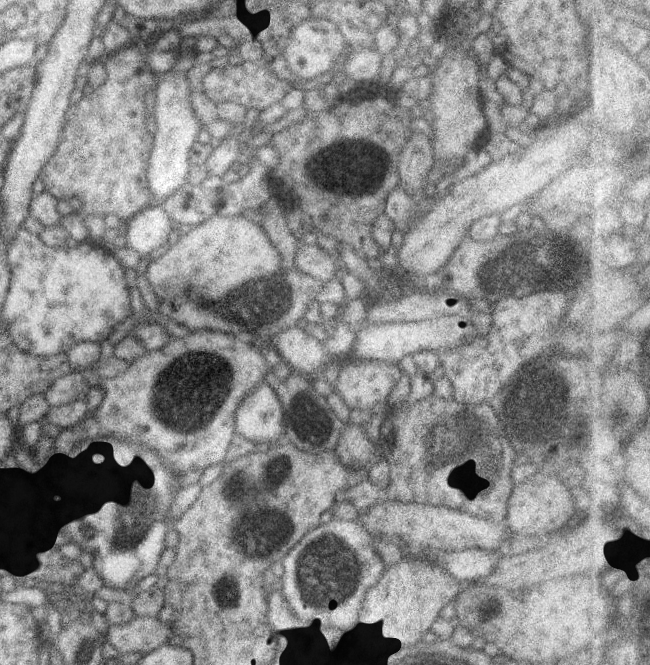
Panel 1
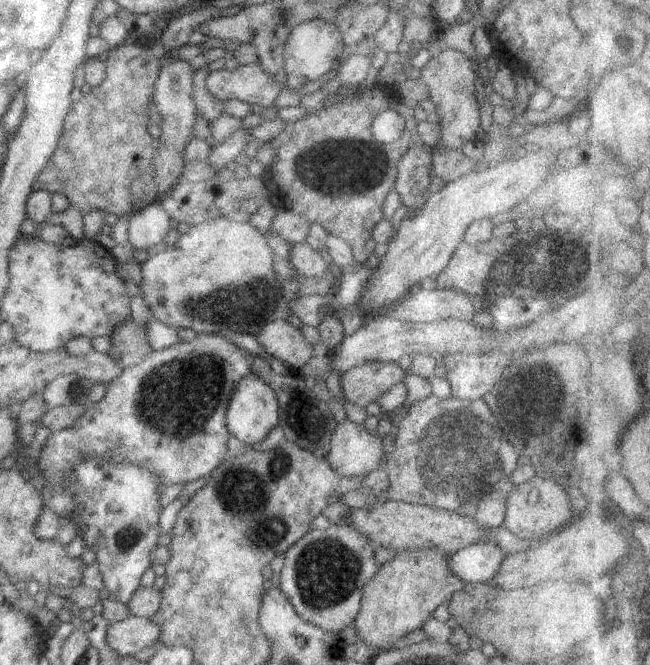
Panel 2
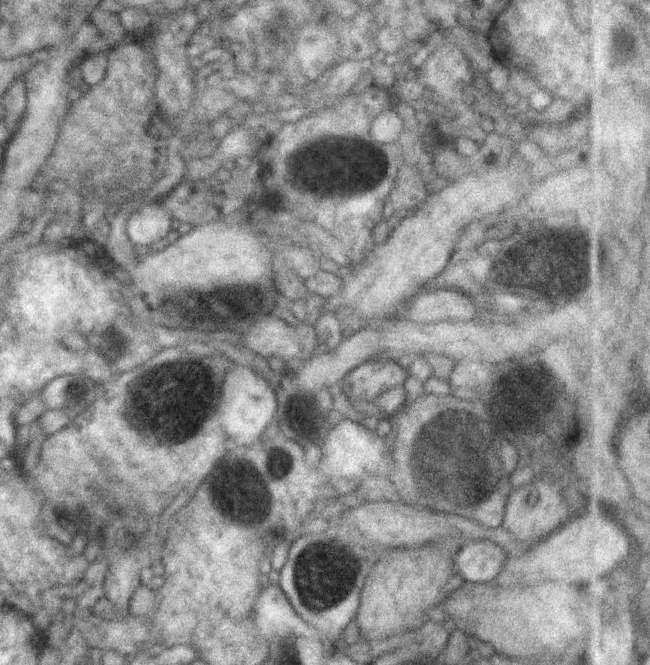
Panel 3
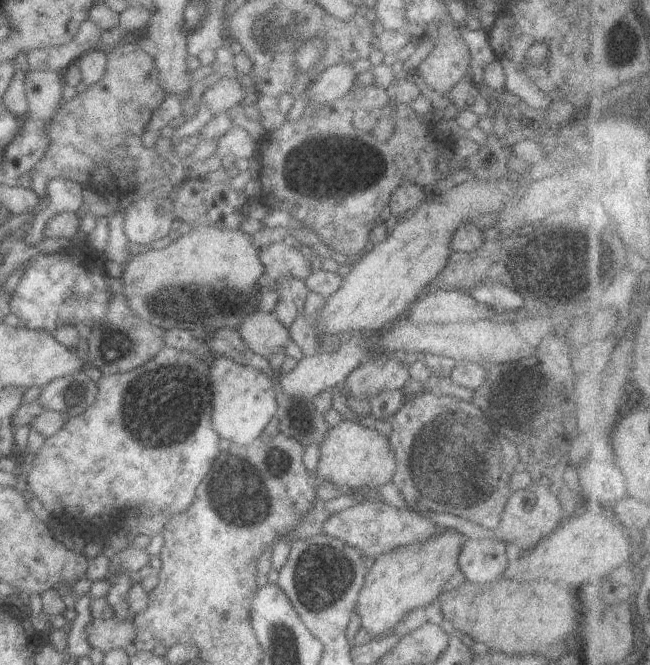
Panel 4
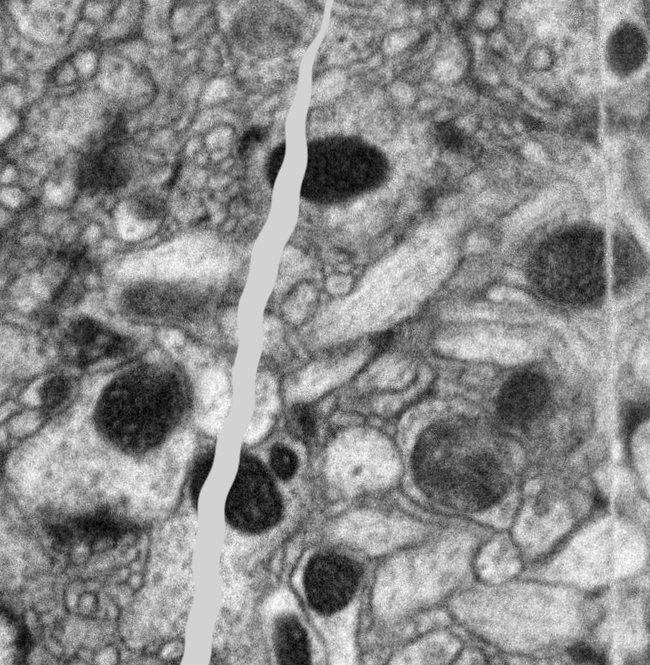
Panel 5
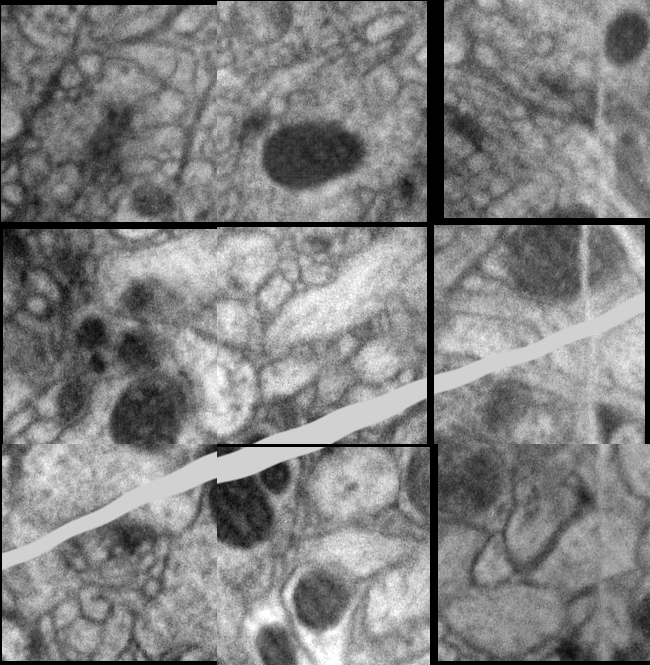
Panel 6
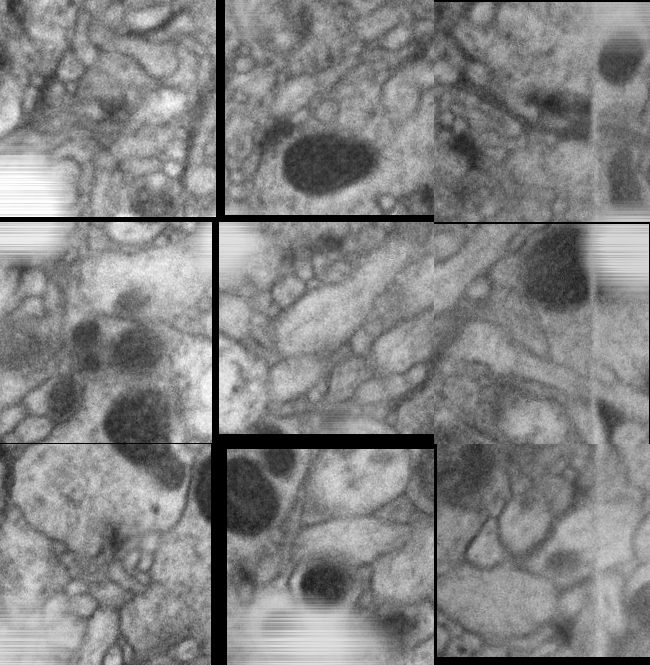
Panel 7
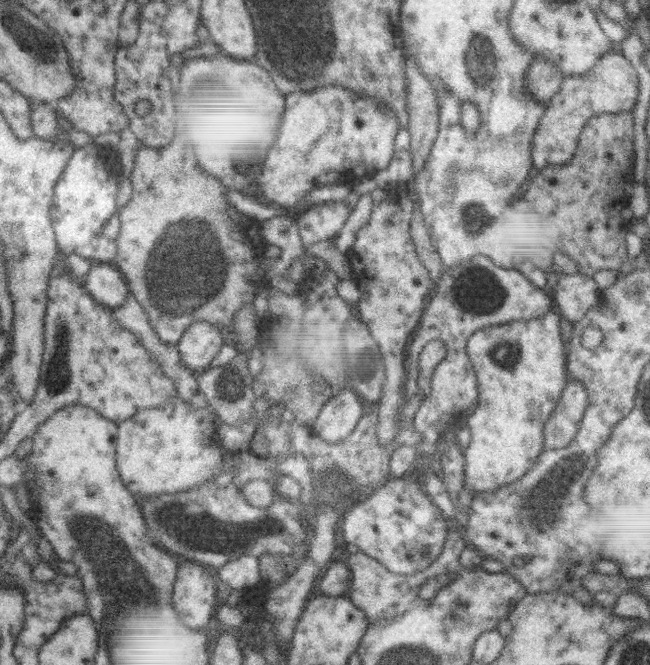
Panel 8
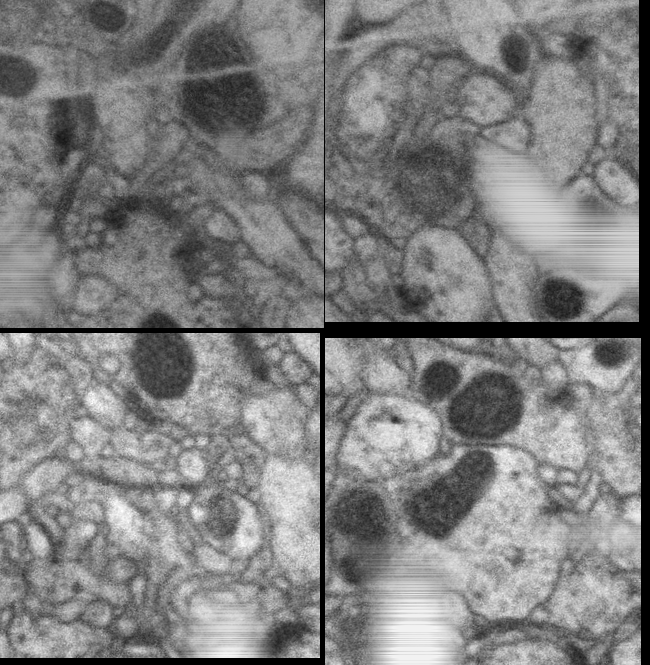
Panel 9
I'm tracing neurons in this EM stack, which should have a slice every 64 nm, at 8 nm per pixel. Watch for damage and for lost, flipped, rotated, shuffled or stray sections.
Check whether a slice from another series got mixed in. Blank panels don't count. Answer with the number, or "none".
8

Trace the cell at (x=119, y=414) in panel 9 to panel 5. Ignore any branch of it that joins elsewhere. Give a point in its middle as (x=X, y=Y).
(x=326, y=87)

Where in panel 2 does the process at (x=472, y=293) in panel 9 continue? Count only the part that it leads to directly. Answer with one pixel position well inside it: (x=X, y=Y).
(x=354, y=452)

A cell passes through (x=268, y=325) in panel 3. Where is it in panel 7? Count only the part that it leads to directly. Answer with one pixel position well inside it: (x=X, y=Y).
(x=231, y=314)

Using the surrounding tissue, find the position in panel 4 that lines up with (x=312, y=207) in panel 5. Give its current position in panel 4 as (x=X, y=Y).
(x=300, y=205)

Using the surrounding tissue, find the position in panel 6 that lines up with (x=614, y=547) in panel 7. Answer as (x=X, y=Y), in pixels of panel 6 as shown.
(x=617, y=557)

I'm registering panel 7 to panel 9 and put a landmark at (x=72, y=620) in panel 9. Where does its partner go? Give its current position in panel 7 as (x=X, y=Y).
(x=67, y=39)

